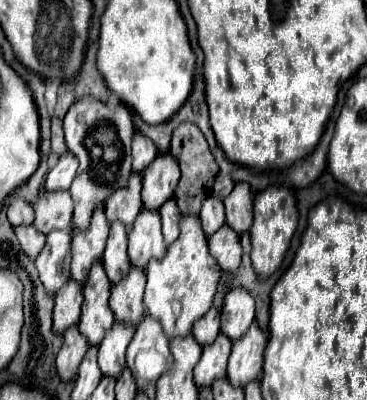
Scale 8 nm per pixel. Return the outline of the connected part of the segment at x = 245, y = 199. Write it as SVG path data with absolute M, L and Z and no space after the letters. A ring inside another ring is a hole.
M237 182L233 192L223 200L227 226L231 226L237 234L251 228L253 222L253 194L247 182Z

